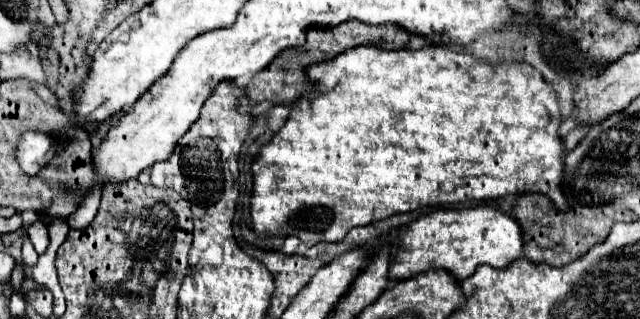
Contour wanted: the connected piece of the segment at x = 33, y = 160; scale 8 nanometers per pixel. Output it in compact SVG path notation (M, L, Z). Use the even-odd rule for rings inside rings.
M24 132L16 146L16 162L28 176L36 176L42 166L54 158L54 140L44 132Z

